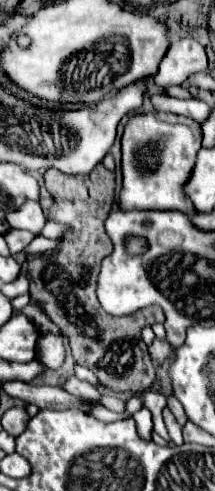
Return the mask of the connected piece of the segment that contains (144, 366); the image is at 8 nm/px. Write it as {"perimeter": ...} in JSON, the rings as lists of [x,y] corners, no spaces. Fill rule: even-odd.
{"perimeter":[[[98,165],[90,175],[74,177],[56,169],[46,171],[46,189],[54,197],[50,219],[70,225],[70,233],[64,237],[58,251],[32,255],[24,269],[30,279],[30,297],[44,305],[48,317],[60,327],[60,333],[68,337],[74,361],[82,367],[88,367],[104,387],[116,393],[140,393],[146,391],[154,381],[154,365],[140,331],[144,327],[152,327],[154,323],[164,323],[164,313],[160,307],[146,307],[136,311],[132,317],[112,317],[96,299],[94,285],[100,273],[100,263],[112,253],[112,241],[104,231],[106,213],[96,207],[98,203],[94,203],[94,195],[102,195],[102,191],[106,191],[106,177],[114,177],[114,173],[106,171],[102,165]],[[66,277],[70,283],[66,283]],[[108,349],[110,357],[106,357]]]}

